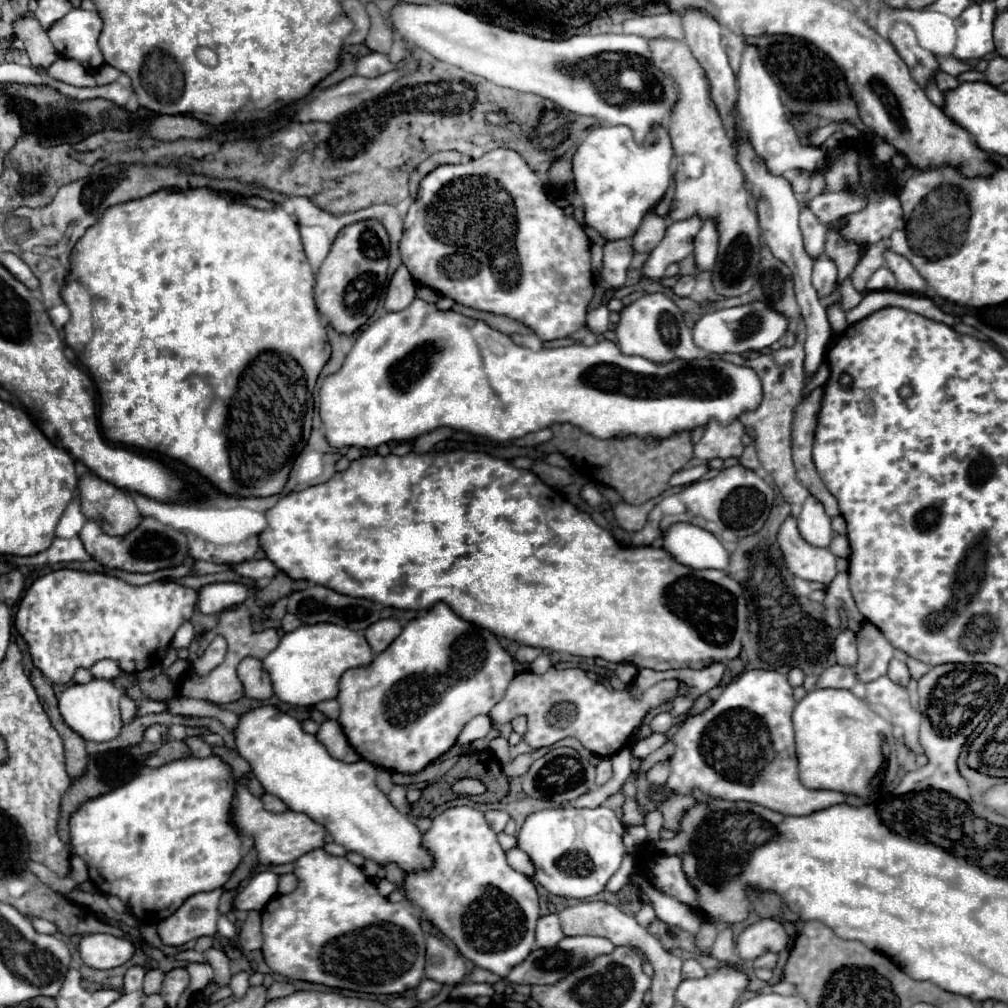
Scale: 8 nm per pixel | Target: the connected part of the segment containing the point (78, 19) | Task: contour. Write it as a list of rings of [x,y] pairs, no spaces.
[[[71,9],[63,19],[55,21],[49,29],[49,39],[67,59],[75,59],[89,73],[95,73],[103,65],[103,55],[97,47],[101,33],[101,17],[97,11]]]

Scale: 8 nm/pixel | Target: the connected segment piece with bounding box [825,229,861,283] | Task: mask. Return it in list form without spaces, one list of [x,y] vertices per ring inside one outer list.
[[[827,231],[827,245],[825,255],[837,265],[839,269],[839,283],[843,283],[855,269],[861,257],[861,249],[855,243],[845,243],[837,231]]]

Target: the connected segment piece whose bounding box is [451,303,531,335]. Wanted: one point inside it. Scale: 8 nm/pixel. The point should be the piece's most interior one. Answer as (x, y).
(508, 326)

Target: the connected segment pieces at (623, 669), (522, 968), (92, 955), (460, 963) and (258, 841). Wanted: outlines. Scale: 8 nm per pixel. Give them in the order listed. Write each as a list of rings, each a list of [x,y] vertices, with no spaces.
[[[619,663],[615,673],[617,673],[617,677],[619,677],[625,685],[631,685],[633,679],[635,679],[635,675],[637,675],[637,667],[631,665],[631,663]]]
[[[591,935],[565,937],[553,949],[535,949],[535,951],[531,951],[529,957],[507,975],[507,981],[525,983],[525,985],[551,985],[551,983],[557,983],[557,981],[565,979],[569,973],[593,963],[597,957],[609,955],[613,949],[615,949],[615,945],[605,937],[591,937]]]
[[[91,933],[79,941],[79,955],[87,967],[113,969],[123,965],[135,953],[129,939],[119,939],[107,933]]]
[[[427,935],[425,977],[443,985],[457,985],[465,979],[465,961],[461,953],[439,935]]]
[[[235,785],[235,801],[231,811],[231,823],[239,831],[239,835],[251,837],[253,847],[257,851],[257,857],[263,865],[283,865],[293,863],[301,855],[319,849],[325,845],[325,827],[309,819],[305,813],[295,811],[283,811],[283,813],[269,813],[263,809],[263,803],[259,797],[251,795],[245,785]]]

